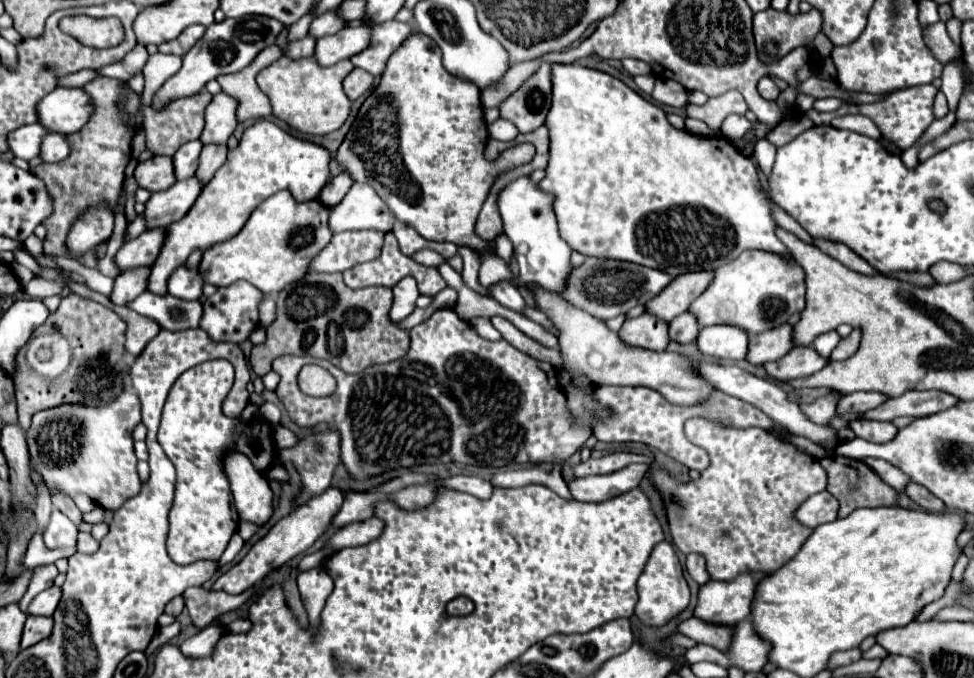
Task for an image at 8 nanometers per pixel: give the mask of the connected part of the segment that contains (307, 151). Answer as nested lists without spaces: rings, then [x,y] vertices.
[[[257,121],[255,125],[247,127],[239,145],[227,149],[227,161],[221,165],[213,179],[203,187],[201,197],[193,203],[189,213],[169,225],[165,231],[165,243],[157,261],[151,265],[151,273],[147,279],[149,293],[167,293],[167,279],[175,269],[185,265],[187,257],[201,249],[209,249],[217,243],[223,243],[235,237],[249,215],[263,203],[267,197],[277,193],[279,189],[289,189],[295,201],[313,201],[319,197],[321,189],[329,181],[329,151],[291,137],[283,129],[279,129],[271,121]]]

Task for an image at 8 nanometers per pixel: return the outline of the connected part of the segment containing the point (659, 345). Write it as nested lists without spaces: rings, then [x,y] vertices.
[[[643,313],[635,319],[627,319],[617,335],[625,345],[649,351],[665,351],[669,345],[667,323],[649,313]]]

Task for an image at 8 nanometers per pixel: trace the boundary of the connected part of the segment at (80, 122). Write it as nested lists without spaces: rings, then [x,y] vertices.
[[[57,87],[37,103],[37,121],[49,133],[69,135],[79,131],[91,115],[89,95],[83,89]]]

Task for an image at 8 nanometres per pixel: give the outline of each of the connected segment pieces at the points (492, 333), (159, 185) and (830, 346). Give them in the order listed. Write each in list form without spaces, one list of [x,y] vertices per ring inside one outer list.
[[[479,317],[470,320],[471,325],[474,327],[476,332],[485,337],[487,341],[501,341],[501,333],[491,325],[491,321],[487,317]]]
[[[155,155],[153,159],[141,161],[135,167],[135,181],[143,189],[169,189],[175,183],[173,175],[173,161],[165,155]]]
[[[829,331],[829,333],[823,333],[817,336],[813,347],[815,347],[815,351],[817,351],[821,357],[827,359],[833,349],[837,347],[839,341],[841,341],[839,333],[837,333],[837,331]]]

